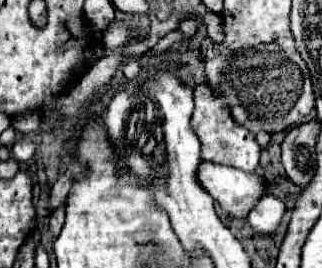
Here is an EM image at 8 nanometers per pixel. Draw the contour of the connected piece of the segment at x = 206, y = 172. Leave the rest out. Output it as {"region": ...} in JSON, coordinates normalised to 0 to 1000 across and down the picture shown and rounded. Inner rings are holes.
{"region":[[[621,604],[609,657],[621,694],[714,799],[764,813],[814,731],[814,672],[789,642],[745,642],[720,619]]]}

